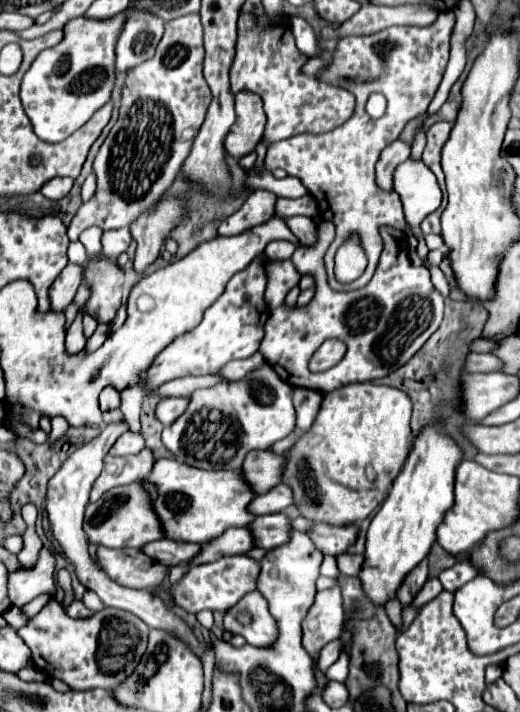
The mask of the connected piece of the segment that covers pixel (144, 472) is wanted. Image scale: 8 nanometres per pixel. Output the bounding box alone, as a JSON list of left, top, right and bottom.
[91,449,153,503]

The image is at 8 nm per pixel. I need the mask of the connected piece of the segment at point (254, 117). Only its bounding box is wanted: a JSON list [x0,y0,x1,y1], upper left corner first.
[223,91,267,159]

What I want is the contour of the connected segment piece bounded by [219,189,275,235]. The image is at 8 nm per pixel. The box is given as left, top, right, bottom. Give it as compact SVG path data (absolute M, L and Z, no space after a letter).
M265 189L253 191L251 197L247 197L247 201L243 203L243 207L219 225L219 235L239 235L241 231L247 231L255 225L267 223L273 217L273 207L275 193Z

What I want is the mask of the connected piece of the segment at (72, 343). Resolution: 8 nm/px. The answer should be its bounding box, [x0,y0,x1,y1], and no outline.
[67,313,87,353]

